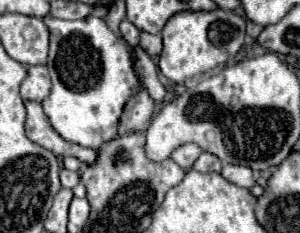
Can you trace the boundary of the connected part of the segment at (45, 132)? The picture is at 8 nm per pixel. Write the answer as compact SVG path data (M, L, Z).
M24 101L28 117L26 117L26 135L30 141L34 141L36 145L52 151L58 157L68 157L74 155L84 163L94 163L96 161L96 151L94 149L86 149L80 145L74 145L66 139L62 139L50 125L46 113L42 111L42 105L38 101Z

